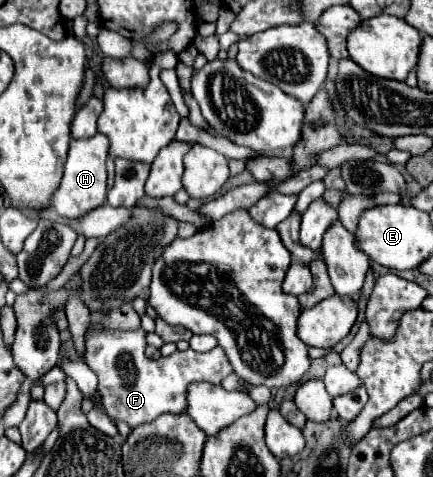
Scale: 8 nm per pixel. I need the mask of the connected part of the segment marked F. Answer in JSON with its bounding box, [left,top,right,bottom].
[85,329,233,429]

